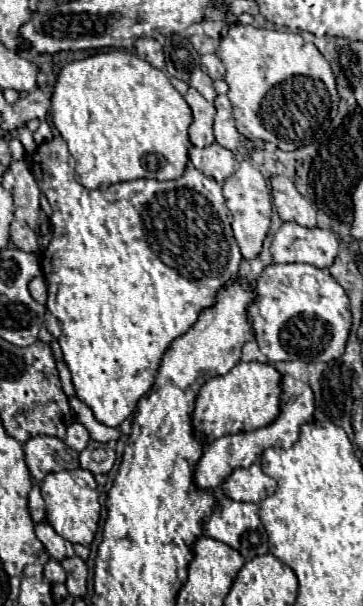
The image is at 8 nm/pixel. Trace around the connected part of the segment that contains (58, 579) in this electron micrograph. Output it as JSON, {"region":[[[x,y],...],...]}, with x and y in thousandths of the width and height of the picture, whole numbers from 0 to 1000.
{"region":[[[138,922],[127,932],[121,932],[121,952],[138,959],[138,962],[176,962],[182,959],[182,942],[165,936],[165,929],[154,922]]]}

